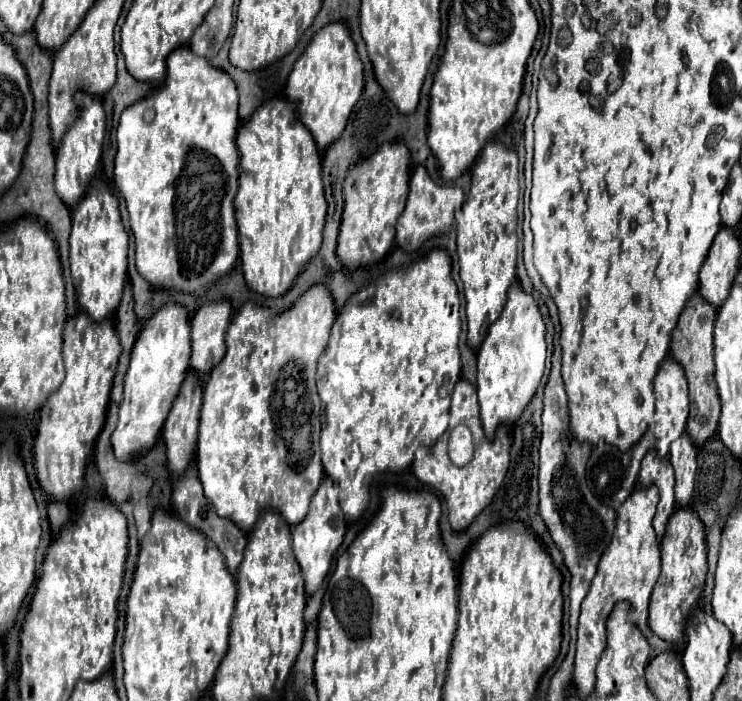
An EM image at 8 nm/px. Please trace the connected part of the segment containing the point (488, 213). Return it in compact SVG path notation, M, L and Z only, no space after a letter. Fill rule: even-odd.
M490 142L472 168L472 190L462 212L456 216L460 278L466 296L468 346L478 350L486 330L500 316L506 304L508 286L516 282L516 252L518 252L518 156L502 144Z

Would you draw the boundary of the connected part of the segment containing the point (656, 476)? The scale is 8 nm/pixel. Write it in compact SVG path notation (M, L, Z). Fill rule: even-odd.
M650 450L644 460L642 460L642 468L640 468L640 486L656 486L660 490L660 502L658 502L658 510L654 516L654 530L656 530L656 538L662 540L664 530L666 530L666 522L670 518L670 514L676 510L676 500L674 500L674 468L670 466L668 458L658 458L658 454L654 450Z

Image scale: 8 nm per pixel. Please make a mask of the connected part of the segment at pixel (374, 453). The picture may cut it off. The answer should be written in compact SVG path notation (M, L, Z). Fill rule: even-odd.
M432 250L422 262L386 272L382 280L360 290L338 312L330 344L318 362L318 394L324 406L320 448L324 472L340 490L340 506L348 522L356 522L366 512L376 474L406 470L428 432L446 432L450 396L440 396L440 392L446 384L444 394L450 394L460 380L458 308L450 258L444 250Z

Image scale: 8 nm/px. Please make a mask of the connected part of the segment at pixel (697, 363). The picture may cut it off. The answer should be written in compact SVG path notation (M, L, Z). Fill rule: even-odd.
M694 294L688 300L684 312L680 314L678 326L670 342L670 356L674 358L674 362L680 362L690 386L690 416L688 416L686 432L690 434L694 446L704 446L704 442L708 442L716 434L716 426L720 418L720 398L716 394L718 390L714 382L714 358L712 358L714 320L716 320L716 308L708 304L700 294Z

